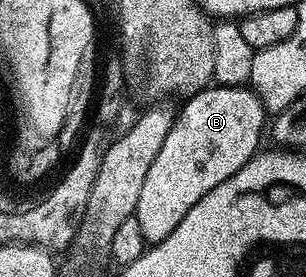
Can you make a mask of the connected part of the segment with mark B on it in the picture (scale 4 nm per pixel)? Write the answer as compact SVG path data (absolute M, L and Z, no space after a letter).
M214 83L187 101L190 102L183 109L177 110L174 125L144 178L140 203L136 203L134 216L148 243L162 241L176 231L180 219L184 219L212 187L220 187L224 179L236 175L236 171L259 152L258 140L262 137L262 128L268 125L261 97L245 84Z

